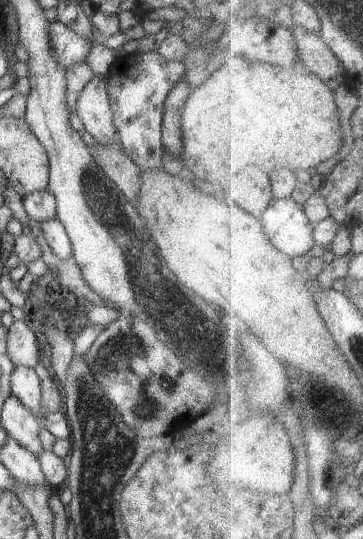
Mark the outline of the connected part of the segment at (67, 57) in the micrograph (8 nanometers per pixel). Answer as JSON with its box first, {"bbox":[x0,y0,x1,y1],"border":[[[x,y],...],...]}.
{"bbox":[49,21,93,67],"border":[[[55,21],[49,25],[49,41],[51,53],[59,61],[61,67],[69,67],[73,63],[86,63],[89,49],[93,47],[89,39],[77,35],[62,22]]]}

